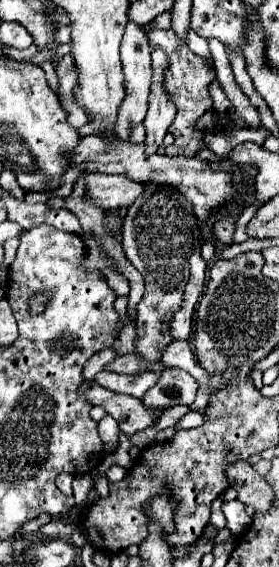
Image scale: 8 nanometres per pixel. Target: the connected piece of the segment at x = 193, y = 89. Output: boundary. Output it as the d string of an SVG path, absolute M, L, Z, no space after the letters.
M148 29L148 39L152 45L162 47L168 57L170 57L170 69L166 71L166 91L170 93L178 113L174 119L174 125L170 125L170 133L174 133L176 141L172 145L166 147L166 155L184 155L184 157L194 157L196 151L204 149L202 143L202 131L196 129L196 119L212 109L212 97L208 93L208 85L214 79L214 71L212 67L198 55L194 55L186 45L182 45L178 41L178 37L174 37L174 33L162 31L162 29Z

